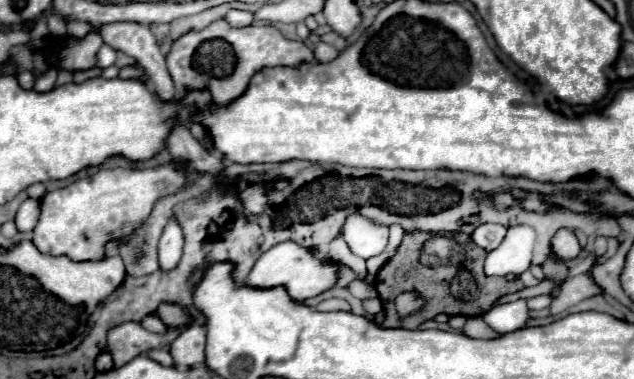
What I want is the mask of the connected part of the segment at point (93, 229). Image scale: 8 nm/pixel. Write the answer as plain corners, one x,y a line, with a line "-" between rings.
179,165
159,169
103,169
91,179
75,181
63,189
45,193
41,217
33,229
33,243
41,253
67,255
73,261
101,259
109,239
121,239
141,225
153,203
177,191
185,183

